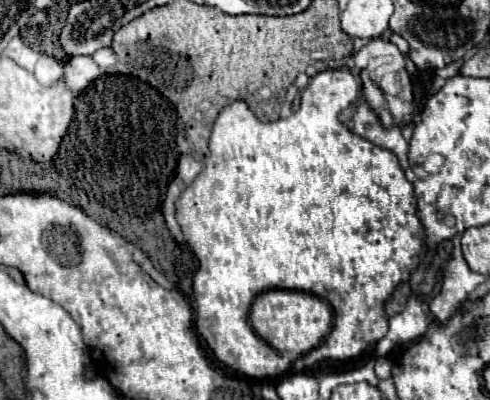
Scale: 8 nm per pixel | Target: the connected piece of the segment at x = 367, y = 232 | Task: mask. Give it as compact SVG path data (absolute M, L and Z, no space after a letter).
M335 69L319 72L303 90L299 112L277 122L261 122L245 100L235 100L219 112L213 124L209 138L211 154L205 160L205 168L191 154L179 156L175 180L163 202L165 224L179 244L183 244L185 236L199 260L199 270L193 278L195 328L217 360L235 372L247 376L247 336L255 336L249 326L249 308L257 294L273 288L303 290L331 304L335 312L331 334L319 348L293 364L297 372L303 372L321 360L357 358L381 340L389 328L389 320L383 314L385 300L421 262L419 252L425 232L415 214L413 184L407 182L397 156L357 136L337 118L337 112L357 98L357 92L359 86L349 72Z

